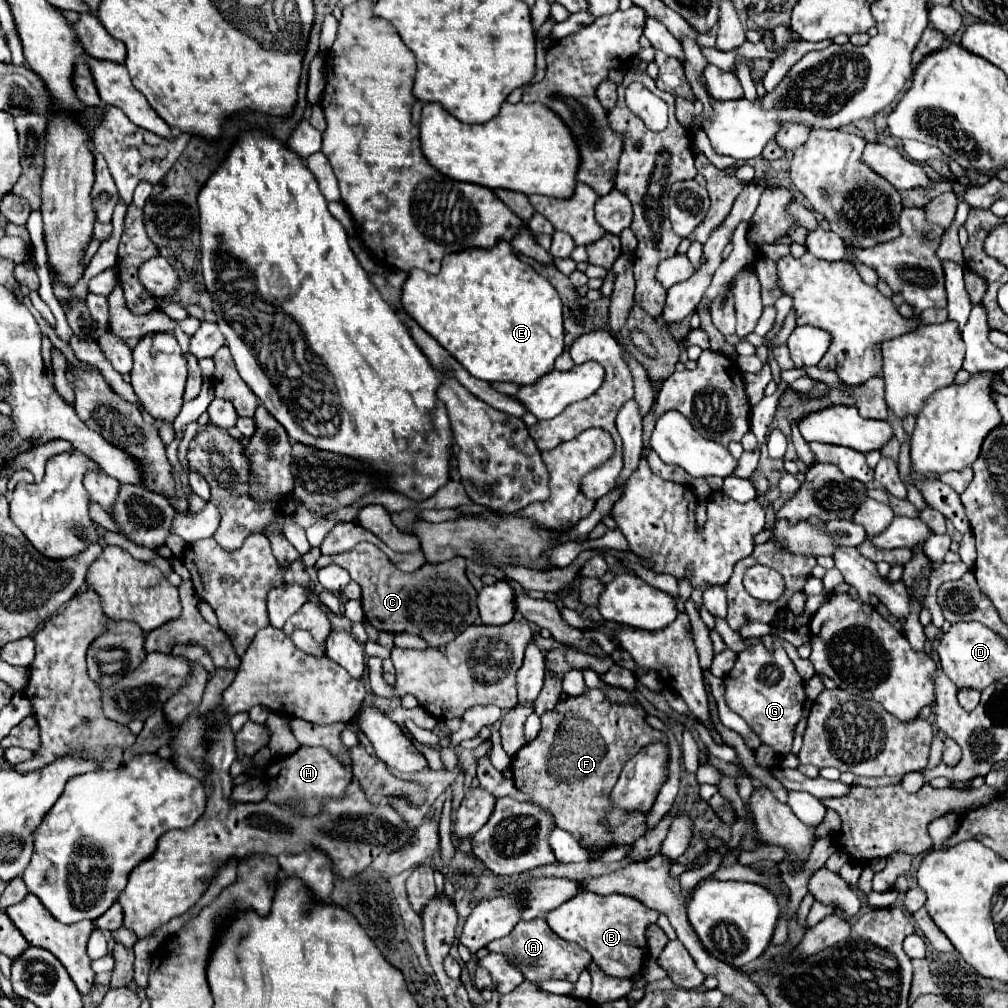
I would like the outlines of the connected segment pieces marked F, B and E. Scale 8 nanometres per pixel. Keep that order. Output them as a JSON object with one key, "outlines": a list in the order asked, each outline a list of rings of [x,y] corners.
{"outlines":[[[[590,690],[586,696],[578,698],[566,698],[566,702],[558,702],[556,710],[542,716],[542,728],[538,736],[522,746],[514,758],[512,758],[512,776],[518,790],[526,792],[540,808],[548,810],[554,818],[554,824],[574,836],[574,840],[584,850],[600,850],[608,846],[620,846],[620,844],[632,844],[640,836],[646,834],[648,822],[646,814],[632,812],[626,814],[624,810],[616,808],[612,812],[610,804],[610,792],[616,784],[616,778],[620,776],[622,766],[638,754],[644,746],[662,742],[664,744],[666,734],[652,728],[646,722],[646,710],[636,704],[614,704],[606,696],[604,690]]],[[[584,892],[546,914],[548,926],[566,942],[576,942],[590,952],[604,974],[614,978],[630,978],[638,974],[646,962],[646,928],[656,924],[658,912],[646,908],[640,900],[626,894],[598,896]]],[[[508,242],[496,244],[492,250],[472,248],[450,254],[442,262],[440,274],[412,270],[402,288],[402,306],[442,348],[446,348],[474,378],[486,382],[514,382],[520,386],[536,384],[554,370],[554,360],[564,352],[562,302],[558,292],[546,278],[536,274],[532,266],[512,254]]]]}

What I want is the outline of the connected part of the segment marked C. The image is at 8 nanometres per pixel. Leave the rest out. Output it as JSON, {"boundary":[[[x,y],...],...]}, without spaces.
{"boundary":[[[360,542],[356,544],[352,550],[344,552],[344,554],[334,554],[334,556],[320,556],[316,562],[316,568],[322,568],[326,564],[338,564],[344,570],[348,570],[350,578],[354,582],[360,584],[362,588],[362,608],[364,608],[364,618],[380,632],[390,632],[390,634],[398,634],[398,632],[410,632],[410,634],[418,634],[420,638],[424,638],[430,646],[444,646],[448,642],[452,642],[464,628],[468,628],[470,624],[476,622],[478,618],[478,608],[476,608],[476,590],[474,586],[468,582],[466,572],[464,572],[464,558],[452,558],[452,570],[446,570],[446,564],[424,564],[420,570],[416,572],[402,572],[396,570],[396,566],[392,566],[392,562],[388,560],[386,554],[382,554],[382,550],[378,550],[374,544],[370,542]]]}

